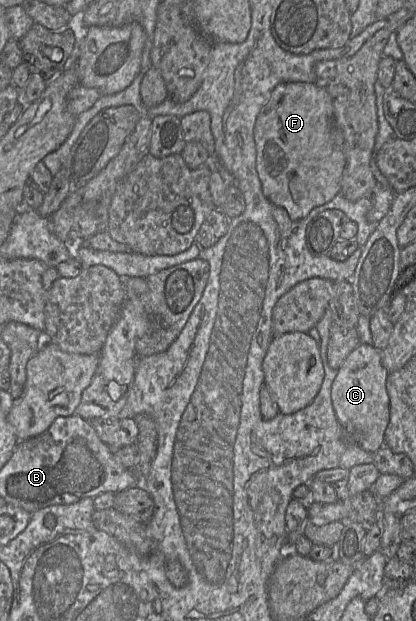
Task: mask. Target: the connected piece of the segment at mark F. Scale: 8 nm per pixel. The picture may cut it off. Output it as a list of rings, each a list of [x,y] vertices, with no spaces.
[[[280,83],[260,110],[254,127],[256,169],[264,196],[274,205],[284,208],[292,221],[305,218],[312,209],[330,202],[341,191],[346,165],[343,135],[335,124],[330,94],[315,83]]]

